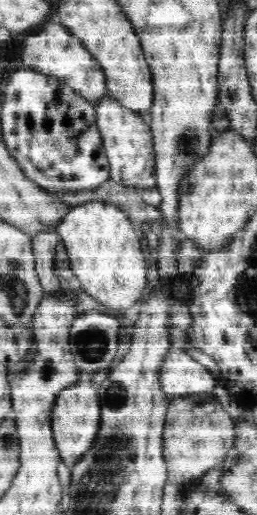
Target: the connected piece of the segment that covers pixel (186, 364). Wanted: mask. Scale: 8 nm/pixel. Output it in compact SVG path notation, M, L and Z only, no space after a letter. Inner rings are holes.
M180 348L170 349L162 361L161 389L170 398L211 394L217 382L204 365Z

